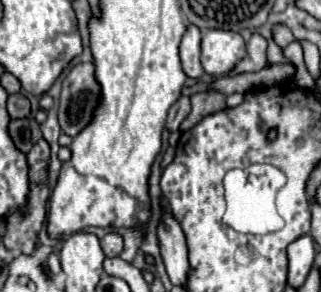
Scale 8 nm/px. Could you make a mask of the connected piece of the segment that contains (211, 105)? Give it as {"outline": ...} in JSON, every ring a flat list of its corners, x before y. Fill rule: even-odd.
{"outline":[[198,92,192,94,192,112,184,118,184,122,180,124,180,130,186,132,188,128,192,128,196,122,200,122,204,116,224,110,226,108,226,96,218,94,218,92]]}

